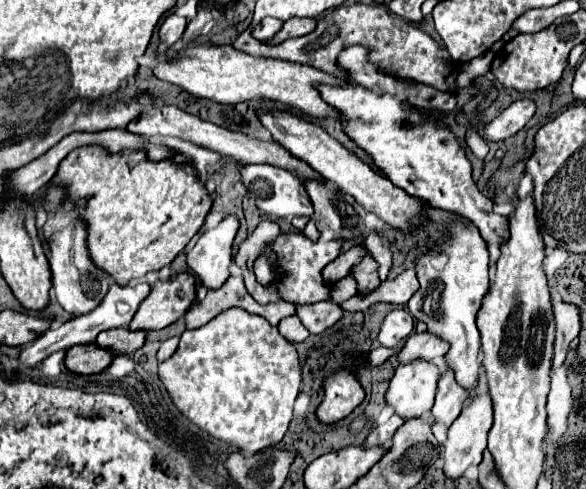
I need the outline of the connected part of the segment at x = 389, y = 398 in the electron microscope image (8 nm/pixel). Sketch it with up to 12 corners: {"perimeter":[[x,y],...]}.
{"perimeter":[[397,366],[385,394],[403,420],[429,418],[437,366]]}

